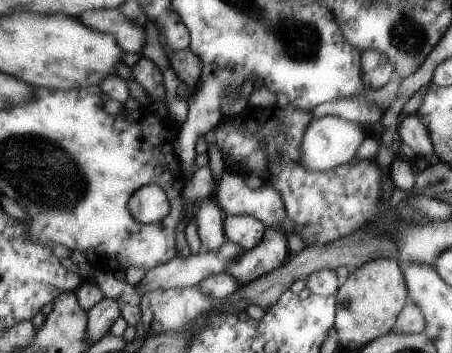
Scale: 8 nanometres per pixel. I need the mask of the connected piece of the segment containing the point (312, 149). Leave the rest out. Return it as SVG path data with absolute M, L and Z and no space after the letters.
M323 115L311 120L302 137L302 164L312 172L328 170L333 166L350 162L353 159L357 147L365 139L361 123L349 121L335 115Z

